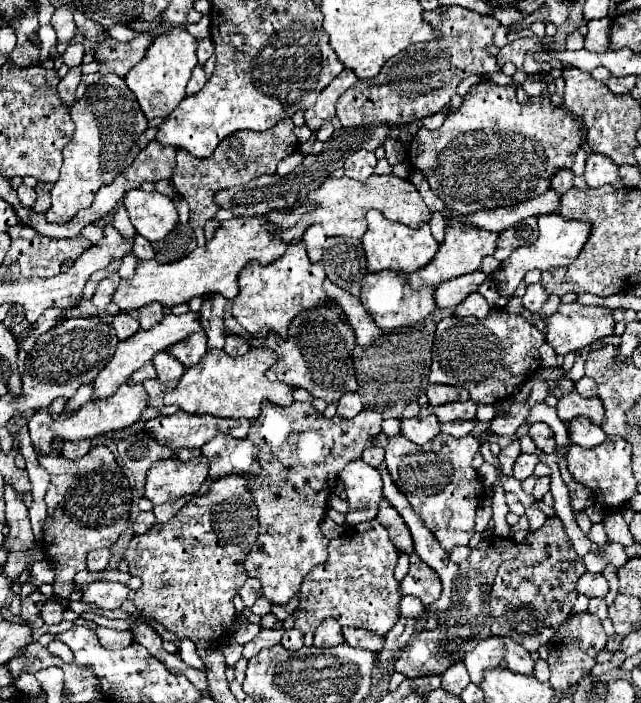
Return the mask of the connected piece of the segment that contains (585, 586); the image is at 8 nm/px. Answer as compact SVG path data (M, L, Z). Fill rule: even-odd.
M586 572L578 578L576 590L578 590L578 594L586 594L588 598L604 598L608 592L608 582L602 574Z

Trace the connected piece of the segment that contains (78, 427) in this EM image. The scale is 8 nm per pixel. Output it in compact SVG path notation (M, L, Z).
M122 384L118 388L118 392L106 400L90 400L86 404L82 404L76 412L66 412L62 410L58 414L58 418L52 418L52 414L48 410L36 410L36 414L28 420L28 428L30 428L30 438L36 450L48 452L48 446L54 438L64 438L70 442L78 442L84 438L94 438L98 434L106 434L106 432L118 432L120 428L128 428L134 422L140 420L140 412L146 408L148 402L148 394L144 390L142 384Z

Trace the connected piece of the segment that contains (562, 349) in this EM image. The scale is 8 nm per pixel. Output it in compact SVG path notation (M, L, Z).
M572 302L572 304L560 304L560 308L548 316L544 320L546 328L546 342L554 348L556 354L568 354L568 352L576 352L586 348L588 344L592 344L598 338L610 336L614 330L614 318L612 318L612 310L602 308L602 306L584 306L580 302Z

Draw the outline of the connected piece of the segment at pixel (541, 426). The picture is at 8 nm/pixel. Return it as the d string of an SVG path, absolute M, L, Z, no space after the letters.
M536 422L530 426L530 438L534 440L534 444L542 450L542 452L554 452L556 450L556 440L554 440L554 432L548 424L544 422Z

